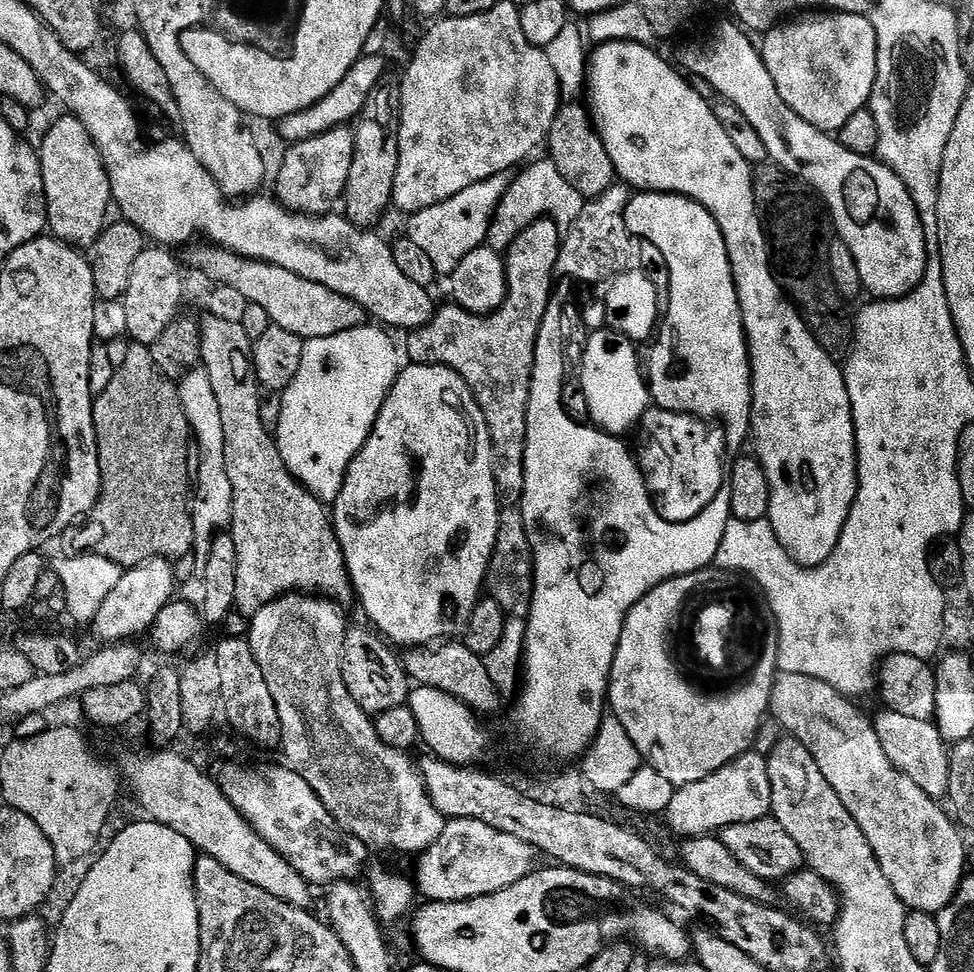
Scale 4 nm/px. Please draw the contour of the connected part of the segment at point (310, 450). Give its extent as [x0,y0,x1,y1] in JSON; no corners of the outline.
[274,326,402,502]

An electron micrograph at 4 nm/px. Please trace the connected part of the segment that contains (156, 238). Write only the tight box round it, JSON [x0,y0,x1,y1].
[106,143,434,330]

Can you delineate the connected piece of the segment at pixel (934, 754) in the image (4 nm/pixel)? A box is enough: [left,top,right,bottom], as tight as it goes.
[875,715,949,798]

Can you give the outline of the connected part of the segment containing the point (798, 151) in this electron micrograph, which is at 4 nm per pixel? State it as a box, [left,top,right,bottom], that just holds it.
[760,112,928,301]

